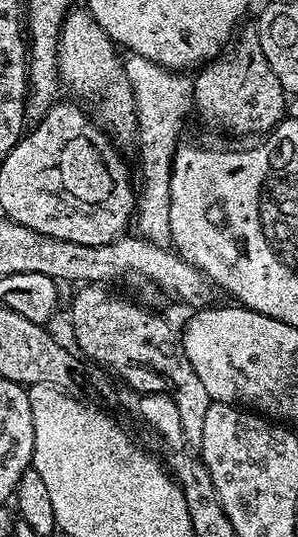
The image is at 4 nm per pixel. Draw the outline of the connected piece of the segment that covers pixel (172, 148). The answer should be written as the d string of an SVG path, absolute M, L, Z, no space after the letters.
M127 54L124 59L124 66L136 101L138 113L136 148L139 149L138 157L142 161L142 187L140 183L140 192L136 201L137 234L157 247L170 247L175 229L172 225L172 165L184 139L182 130L186 127L186 118L192 115L194 81L189 74L170 71L166 67L156 65L156 61L148 61L148 57L143 55Z

